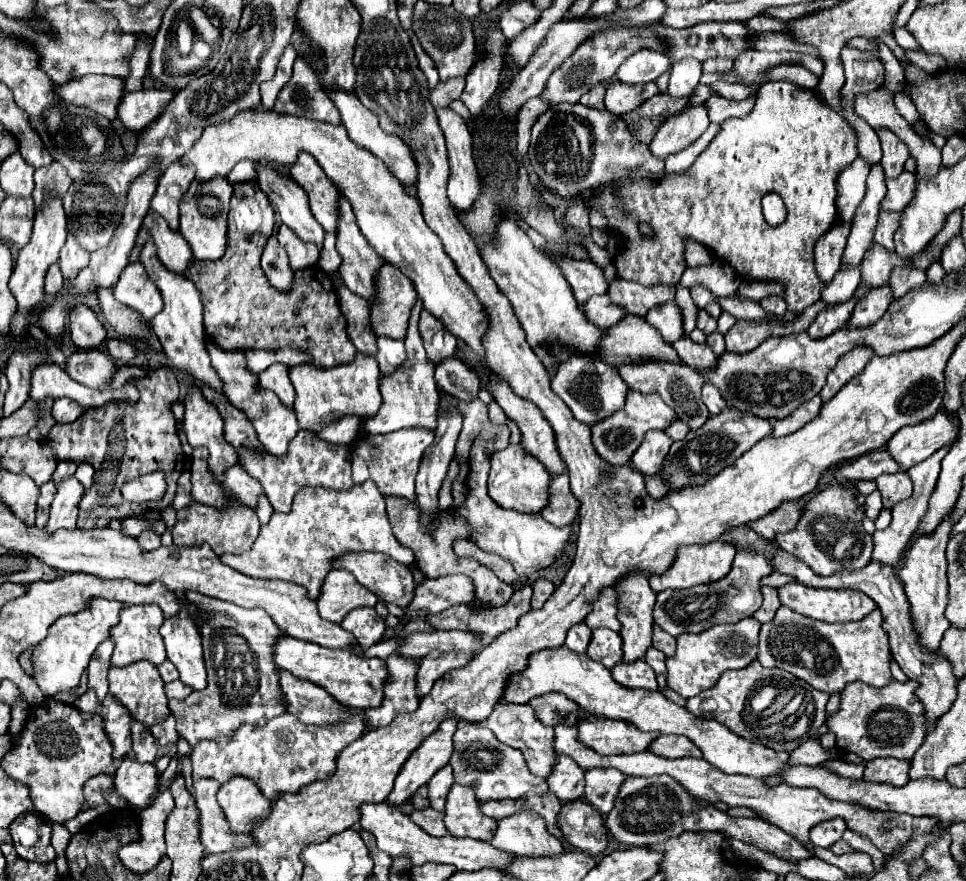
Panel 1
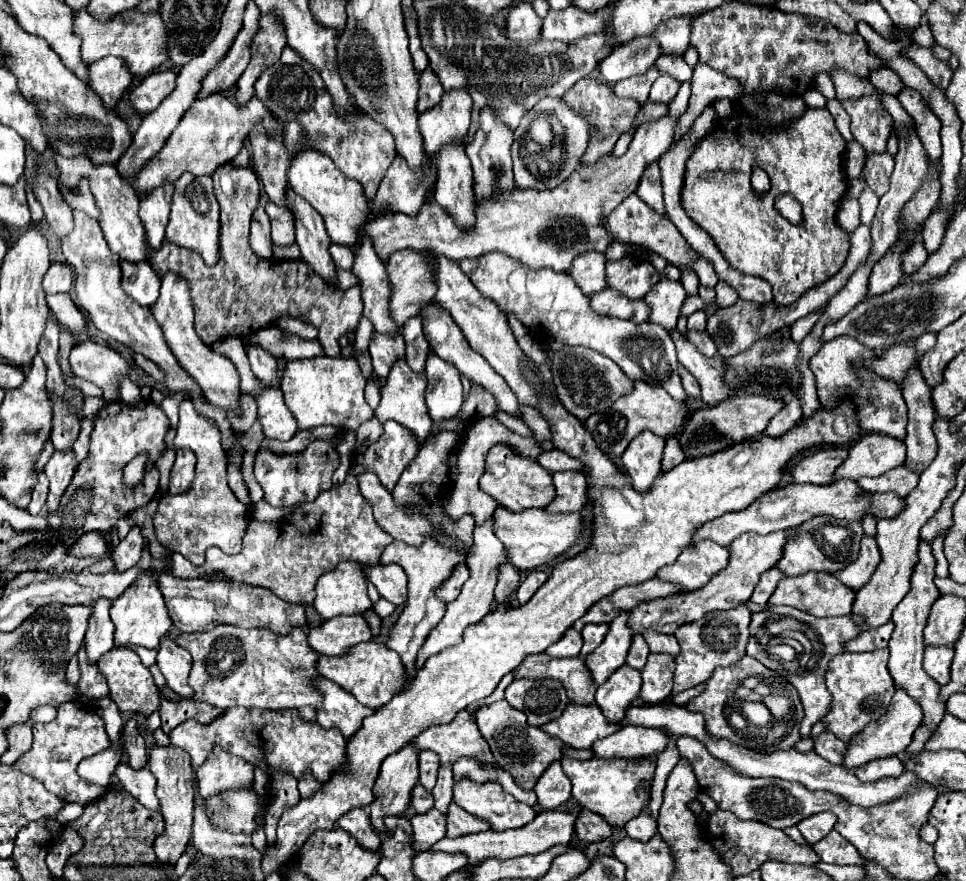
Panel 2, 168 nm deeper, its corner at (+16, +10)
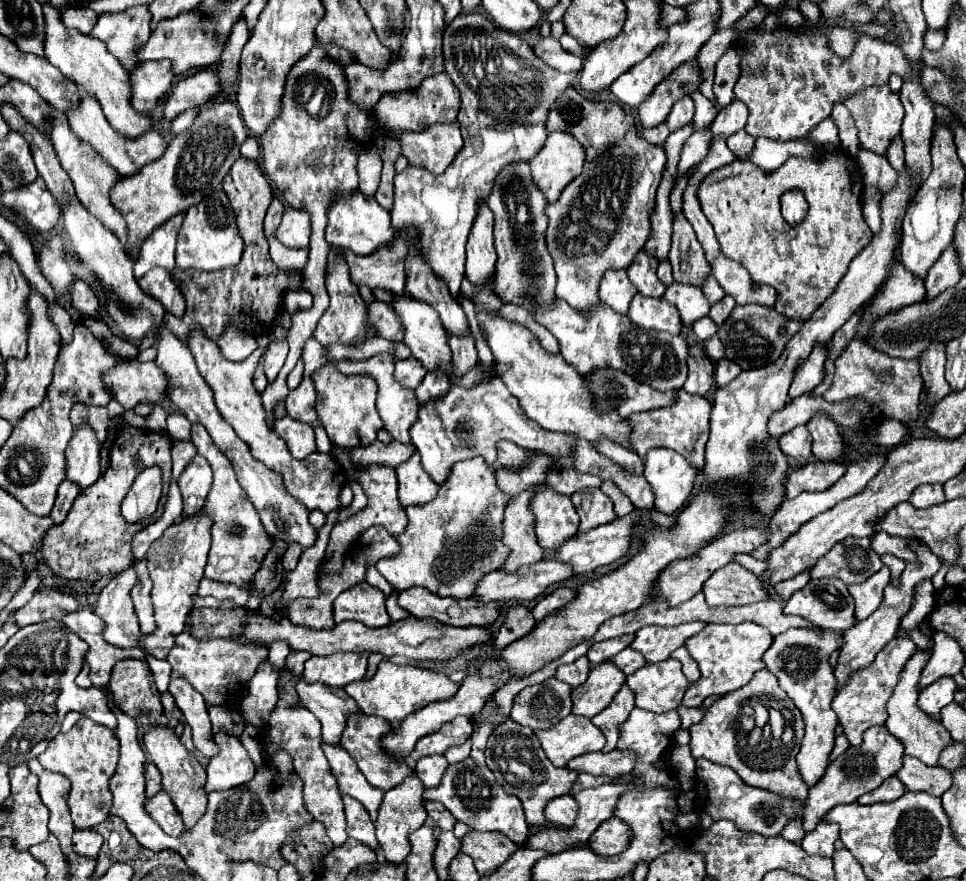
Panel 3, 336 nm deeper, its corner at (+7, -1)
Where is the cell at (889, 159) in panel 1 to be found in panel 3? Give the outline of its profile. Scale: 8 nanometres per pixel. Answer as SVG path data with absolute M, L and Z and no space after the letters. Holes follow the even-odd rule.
M869 87L865 91L859 91L857 95L851 95L843 101L843 105L849 109L857 131L859 131L859 143L863 149L869 149L877 155L885 155L889 143L893 137L899 135L901 119L903 119L903 105L899 101L897 93L891 93L889 87Z

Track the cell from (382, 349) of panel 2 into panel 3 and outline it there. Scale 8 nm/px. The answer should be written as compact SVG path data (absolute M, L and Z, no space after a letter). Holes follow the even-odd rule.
M403 359L403 361L395 361L395 377L397 383L401 383L401 387L407 389L415 389L421 379L425 377L425 367L421 367L421 363L417 363L417 359Z

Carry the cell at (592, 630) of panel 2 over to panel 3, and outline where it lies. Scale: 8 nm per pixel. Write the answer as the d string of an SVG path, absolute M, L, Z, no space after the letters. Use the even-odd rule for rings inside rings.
M621 635L617 639L607 639L607 641L593 643L591 649L589 649L589 653L587 653L587 657L591 661L591 667L597 667L597 663L611 659L613 655L617 655L619 651L623 651L625 647L629 647L633 639L635 639L633 635Z

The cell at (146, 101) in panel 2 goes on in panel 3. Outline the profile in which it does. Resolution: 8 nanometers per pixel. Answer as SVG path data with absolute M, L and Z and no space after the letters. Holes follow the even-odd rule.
M203 69L191 77L185 77L177 81L171 93L163 99L163 119L171 121L181 111L215 99L219 93L219 81L211 69Z

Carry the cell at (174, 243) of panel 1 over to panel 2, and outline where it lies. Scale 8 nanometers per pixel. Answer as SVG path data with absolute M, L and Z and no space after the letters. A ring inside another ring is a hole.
M54 148L54 162L58 168L58 180L60 186L70 188L70 190L78 190L78 184L82 178L90 180L90 192L96 198L96 204L100 208L100 226L104 232L104 238L110 246L112 252L116 252L122 260L128 262L140 262L146 260L146 234L144 234L144 226L138 218L138 196L134 192L134 188L118 174L114 164L94 164L88 156L72 156L66 158L62 154L58 154Z

